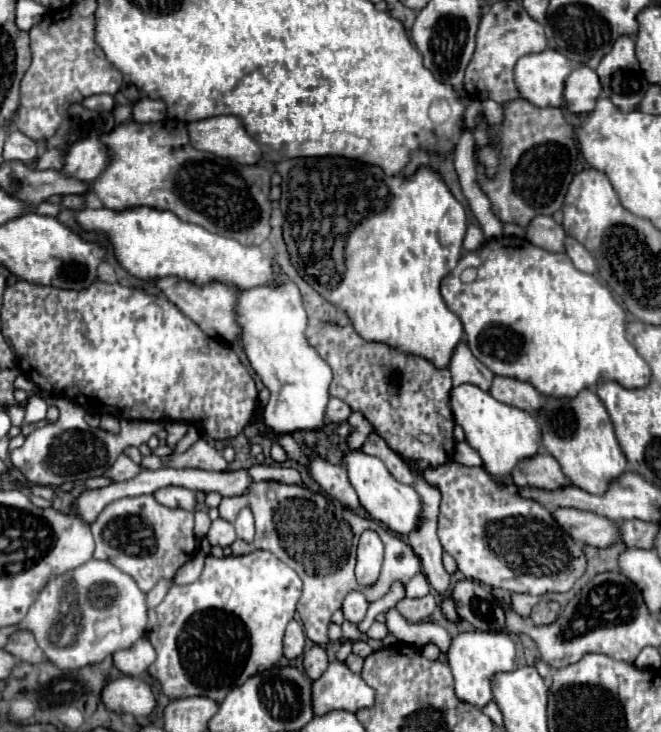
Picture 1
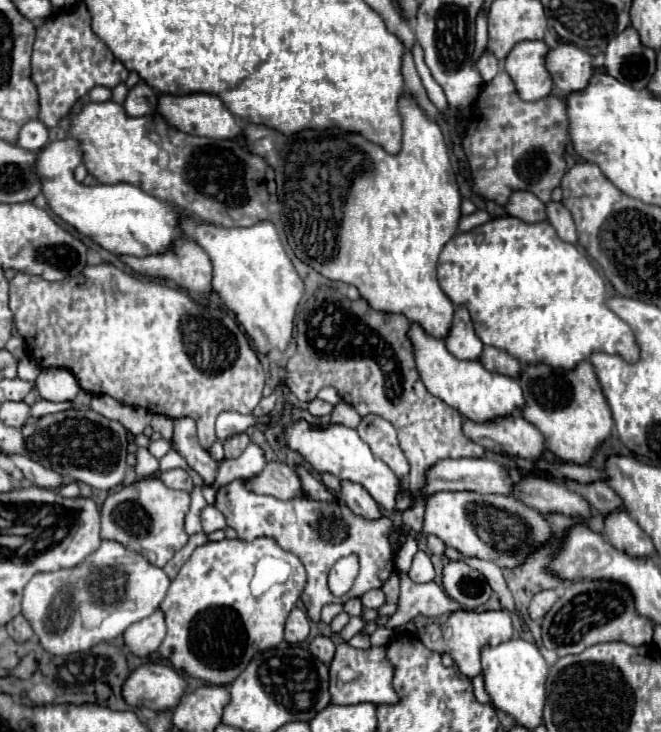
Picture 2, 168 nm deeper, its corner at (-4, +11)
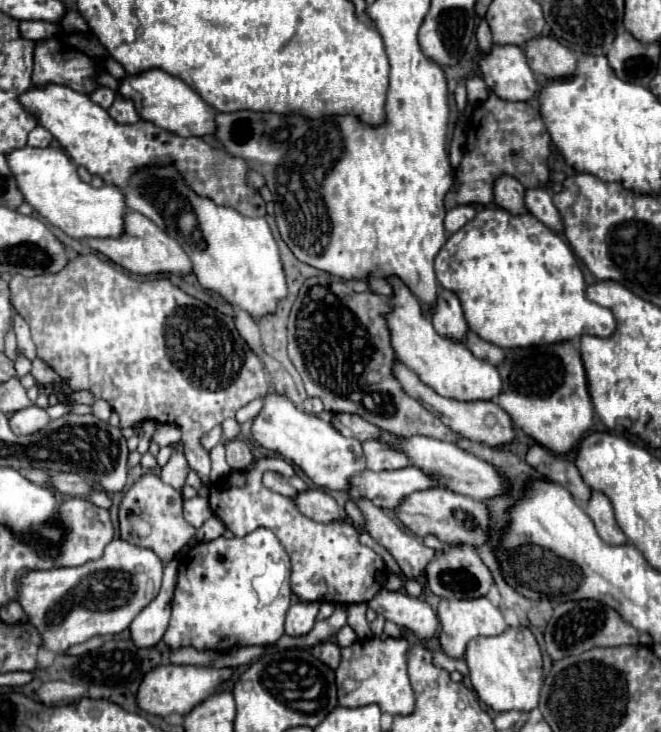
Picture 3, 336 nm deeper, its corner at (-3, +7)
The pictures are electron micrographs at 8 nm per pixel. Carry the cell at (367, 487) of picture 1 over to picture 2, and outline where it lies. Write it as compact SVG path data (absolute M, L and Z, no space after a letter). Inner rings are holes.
M294 421L286 427L282 435L282 443L298 453L304 455L304 459L318 471L318 473L332 473L338 479L348 479L354 483L360 483L374 501L386 509L386 511L398 511L396 501L398 495L404 491L404 485L396 477L396 473L380 459L376 459L370 451L370 447L358 437L356 429L344 427L344 425L332 425L328 429L312 429L306 421Z

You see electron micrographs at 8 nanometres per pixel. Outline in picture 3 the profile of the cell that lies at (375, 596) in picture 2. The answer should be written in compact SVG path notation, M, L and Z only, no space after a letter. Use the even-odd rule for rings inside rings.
M381 589L367 605L387 621L409 629L417 639L433 639L439 631L439 621L433 607L419 597Z

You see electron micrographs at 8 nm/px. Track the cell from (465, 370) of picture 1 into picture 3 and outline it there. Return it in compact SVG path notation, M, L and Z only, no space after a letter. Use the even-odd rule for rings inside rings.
M439 287L437 303L431 311L431 321L437 333L451 337L451 339L465 339L467 333L467 321L463 317L463 309L455 293Z

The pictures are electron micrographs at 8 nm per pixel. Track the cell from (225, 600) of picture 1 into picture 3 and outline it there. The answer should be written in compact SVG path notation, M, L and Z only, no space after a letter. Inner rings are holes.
M259 527L241 539L239 537L233 537L233 539L217 537L207 543L197 543L183 557L179 565L179 581L177 581L175 597L171 603L173 613L171 613L171 621L169 621L163 641L171 649L191 645L197 651L219 651L219 653L231 653L247 645L277 643L279 637L283 635L285 613L291 601L289 575L291 575L289 555L285 553L277 537L265 527Z

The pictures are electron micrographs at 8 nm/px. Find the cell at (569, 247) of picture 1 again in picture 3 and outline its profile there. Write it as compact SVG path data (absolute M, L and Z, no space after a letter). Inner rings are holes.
M539 187L527 189L525 191L525 207L539 221L545 221L545 225L549 225L553 231L563 231L561 215L557 213L557 209L551 201L551 193L547 193L545 189L539 189Z

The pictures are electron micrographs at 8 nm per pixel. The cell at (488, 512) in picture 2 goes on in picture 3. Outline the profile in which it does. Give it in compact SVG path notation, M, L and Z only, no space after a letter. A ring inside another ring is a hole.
M433 487L415 491L401 499L401 503L393 509L393 515L415 535L435 535L445 545L481 545L485 541L487 531L483 533L483 525L489 525L489 513L487 507L481 501L475 501L465 495L457 495L445 487Z

